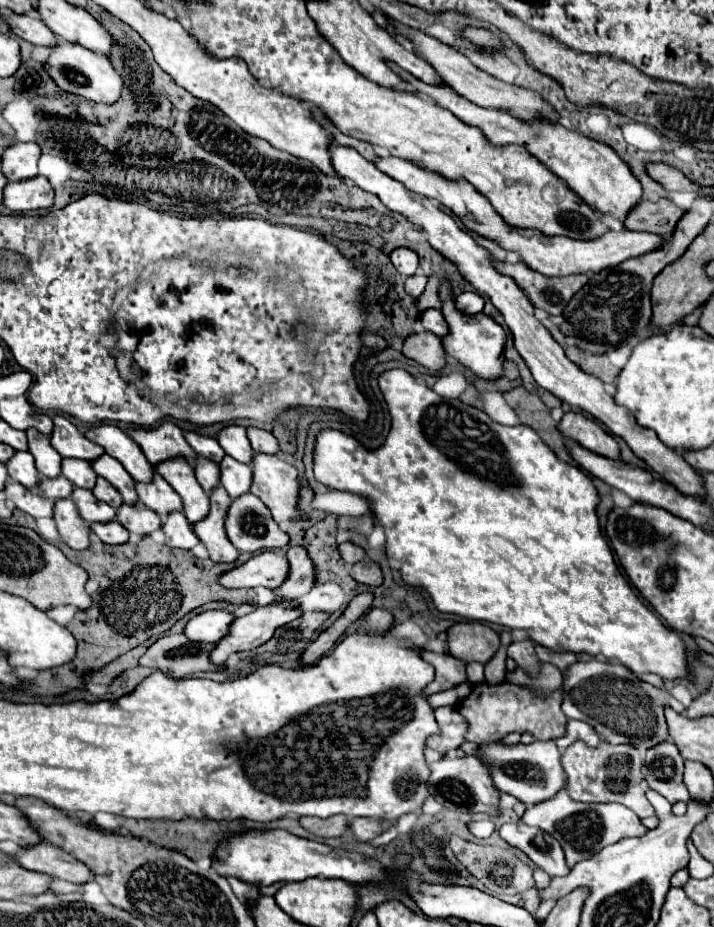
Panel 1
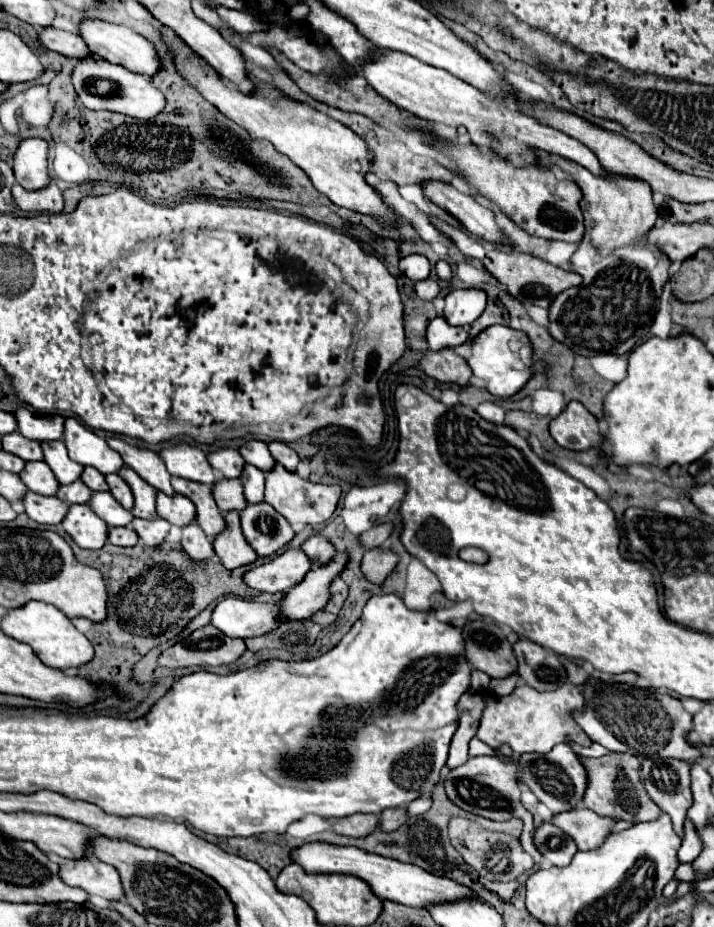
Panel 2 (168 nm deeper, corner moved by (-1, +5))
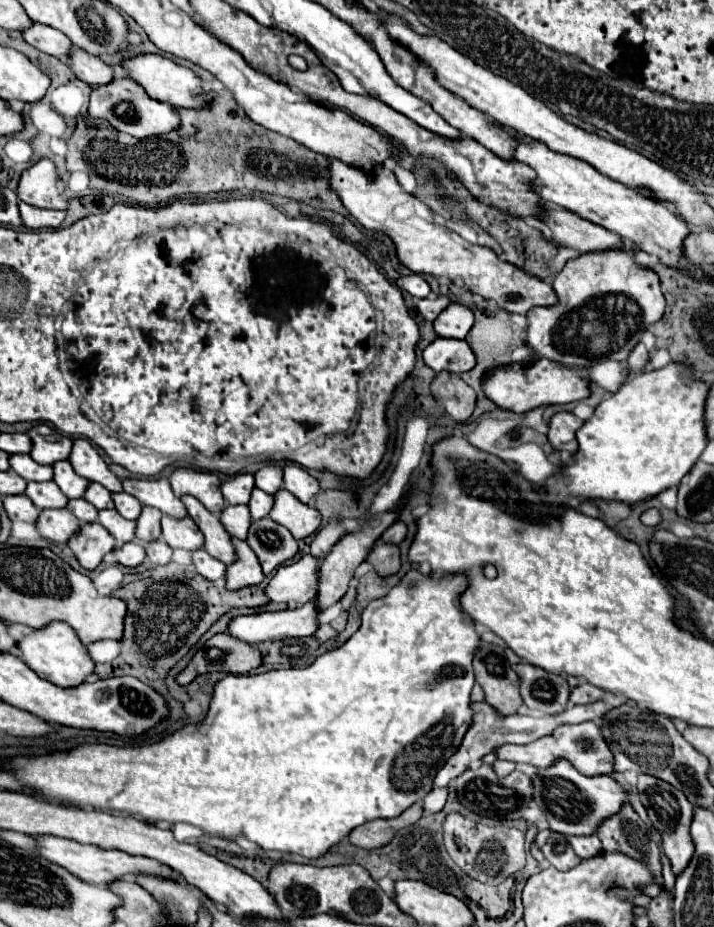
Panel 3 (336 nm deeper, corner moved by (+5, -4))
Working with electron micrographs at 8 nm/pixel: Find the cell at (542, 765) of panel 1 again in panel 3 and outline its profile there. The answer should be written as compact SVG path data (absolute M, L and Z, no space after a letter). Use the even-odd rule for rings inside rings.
M558 759L548 769L538 773L536 791L540 791L540 809L546 815L550 829L564 835L592 835L602 817L614 815L626 799L624 787L620 787L612 777L582 775L566 759Z

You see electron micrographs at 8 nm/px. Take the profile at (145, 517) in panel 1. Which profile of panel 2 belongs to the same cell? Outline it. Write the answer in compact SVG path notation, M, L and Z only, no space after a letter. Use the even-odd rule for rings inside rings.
M134 518L130 526L136 530L140 542L146 546L160 546L170 532L170 522L166 522L164 518L154 518L154 520Z

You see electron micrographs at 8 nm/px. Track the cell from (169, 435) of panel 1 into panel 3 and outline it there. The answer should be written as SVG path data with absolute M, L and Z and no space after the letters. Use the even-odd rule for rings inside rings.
M180 467L180 469L172 471L172 475L170 475L168 481L170 481L172 491L174 491L176 497L194 495L212 513L218 515L218 511L222 511L224 499L222 499L222 493L218 491L220 477L216 473L194 471L194 469Z

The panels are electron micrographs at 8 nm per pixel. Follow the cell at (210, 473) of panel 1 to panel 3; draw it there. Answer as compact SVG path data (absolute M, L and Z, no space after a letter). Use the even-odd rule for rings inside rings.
M228 505L220 513L220 521L224 529L238 539L246 539L246 531L250 527L250 513L246 505Z

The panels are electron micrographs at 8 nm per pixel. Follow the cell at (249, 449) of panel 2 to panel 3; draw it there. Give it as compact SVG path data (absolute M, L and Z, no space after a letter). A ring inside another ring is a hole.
M266 465L254 473L254 479L256 479L258 489L274 495L274 491L282 487L282 469L280 465Z

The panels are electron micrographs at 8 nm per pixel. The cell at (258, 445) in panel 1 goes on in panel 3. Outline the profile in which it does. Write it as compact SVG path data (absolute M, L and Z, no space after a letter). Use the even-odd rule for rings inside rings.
M286 463L282 471L284 471L284 487L292 495L296 495L302 503L310 503L312 497L320 491L318 481L312 475L308 475L302 467L298 467L296 463Z

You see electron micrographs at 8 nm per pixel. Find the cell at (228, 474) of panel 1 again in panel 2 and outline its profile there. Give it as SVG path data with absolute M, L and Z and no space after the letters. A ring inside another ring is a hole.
M246 464L240 480L244 484L244 494L250 504L258 504L264 500L264 472L262 470L256 470L256 466Z

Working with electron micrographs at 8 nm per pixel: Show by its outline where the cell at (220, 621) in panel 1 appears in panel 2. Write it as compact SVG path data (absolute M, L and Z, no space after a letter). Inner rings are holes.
M232 596L224 598L212 614L212 624L232 638L264 636L278 630L282 622L284 616L278 604L242 600Z

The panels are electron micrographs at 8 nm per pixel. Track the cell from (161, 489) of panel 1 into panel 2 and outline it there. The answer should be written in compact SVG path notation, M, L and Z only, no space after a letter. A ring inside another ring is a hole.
M158 494L158 502L156 502L156 510L158 516L168 520L174 526L186 526L186 522L196 522L196 506L192 504L192 500L188 500L186 496L176 494L174 498Z

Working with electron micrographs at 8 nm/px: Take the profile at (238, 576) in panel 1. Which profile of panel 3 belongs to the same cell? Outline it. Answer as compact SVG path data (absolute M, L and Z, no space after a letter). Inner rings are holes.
M302 555L292 565L280 565L264 589L264 595L276 603L308 603L316 597L316 571L318 561L312 555Z

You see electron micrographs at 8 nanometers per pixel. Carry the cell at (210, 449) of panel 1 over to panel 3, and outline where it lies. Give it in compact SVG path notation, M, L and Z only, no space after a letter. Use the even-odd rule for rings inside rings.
M238 473L238 475L228 477L226 481L220 483L222 495L230 505L248 503L252 487L254 487L254 477L250 473Z

